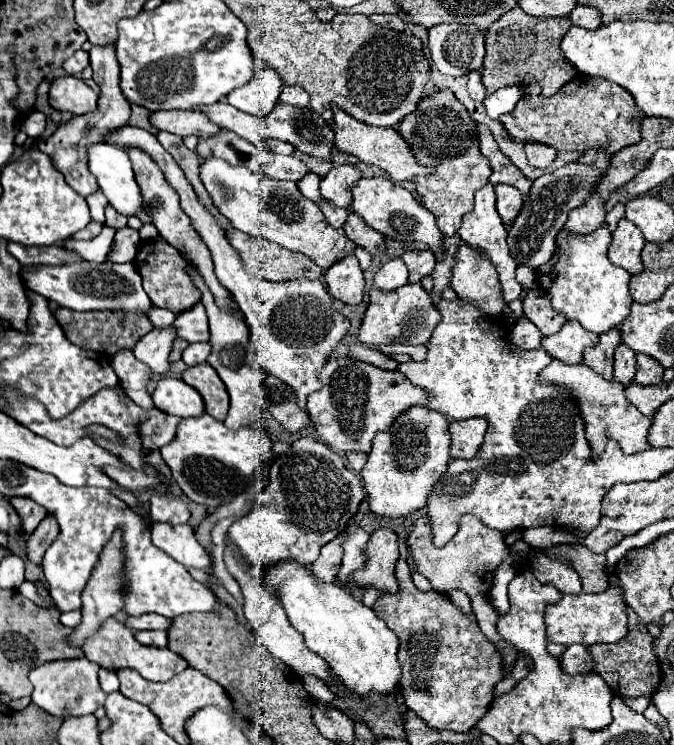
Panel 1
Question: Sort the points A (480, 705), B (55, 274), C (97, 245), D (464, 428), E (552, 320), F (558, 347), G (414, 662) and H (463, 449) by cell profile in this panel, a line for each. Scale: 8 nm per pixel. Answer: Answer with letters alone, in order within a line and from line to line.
A G
B
C
D H
E
F

